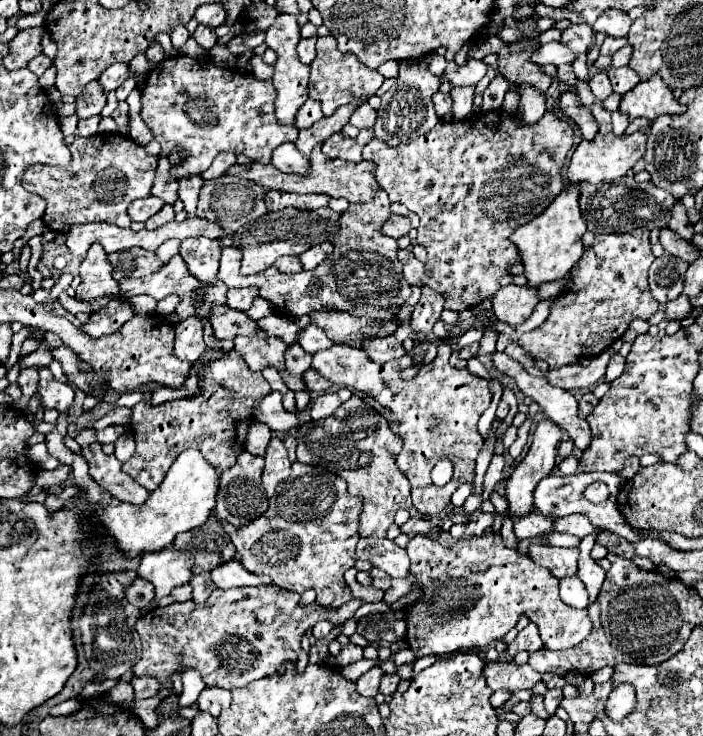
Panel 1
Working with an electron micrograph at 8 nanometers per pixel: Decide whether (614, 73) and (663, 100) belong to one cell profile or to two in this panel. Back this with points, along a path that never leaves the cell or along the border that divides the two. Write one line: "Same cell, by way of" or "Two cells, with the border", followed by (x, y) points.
Two cells, with the border (622, 95), (625, 95), (627, 92), (630, 92), (633, 88), (635, 88), (635, 86), (637, 86), (637, 84), (639, 84), (640, 81)

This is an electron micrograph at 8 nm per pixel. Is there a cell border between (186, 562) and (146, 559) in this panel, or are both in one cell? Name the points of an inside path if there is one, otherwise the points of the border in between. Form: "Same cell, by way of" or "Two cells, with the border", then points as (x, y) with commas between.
Same cell, by way of (178, 565)

